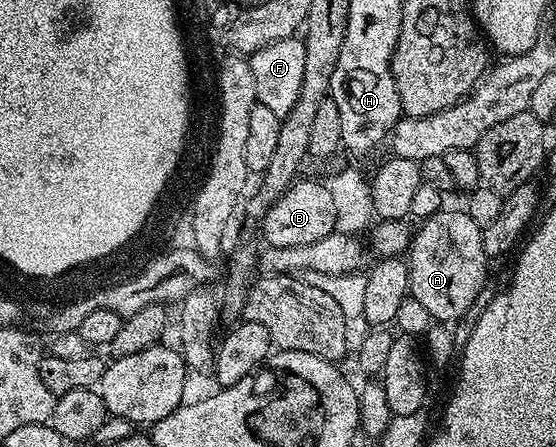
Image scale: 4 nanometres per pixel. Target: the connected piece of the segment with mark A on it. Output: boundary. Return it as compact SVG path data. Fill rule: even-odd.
M464 210L438 211L417 226L408 249L409 295L428 309L431 321L457 322L487 287L483 229Z

